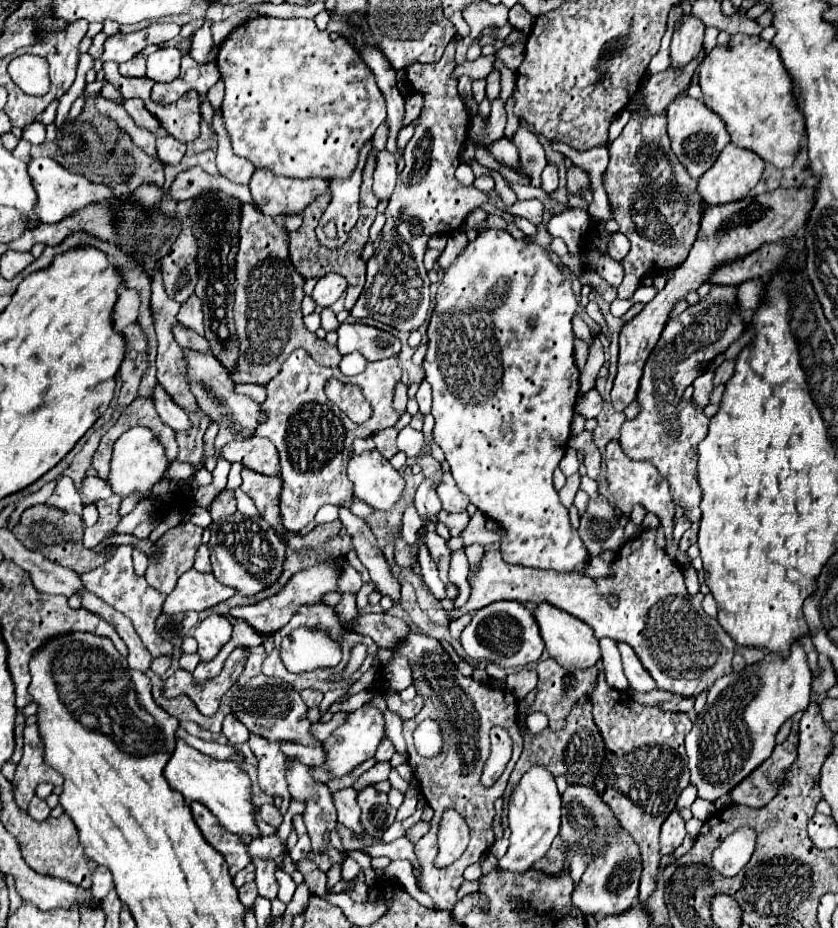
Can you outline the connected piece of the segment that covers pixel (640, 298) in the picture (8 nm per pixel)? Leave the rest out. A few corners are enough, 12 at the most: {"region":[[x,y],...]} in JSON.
{"region":[[654,286],[639,287],[630,300],[647,304],[658,291]]}

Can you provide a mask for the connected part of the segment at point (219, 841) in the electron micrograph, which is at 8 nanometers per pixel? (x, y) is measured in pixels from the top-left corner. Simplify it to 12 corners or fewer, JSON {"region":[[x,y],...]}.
{"region":[[204,804],[192,816],[204,838],[224,856],[230,874],[250,862],[240,836],[224,830]]}

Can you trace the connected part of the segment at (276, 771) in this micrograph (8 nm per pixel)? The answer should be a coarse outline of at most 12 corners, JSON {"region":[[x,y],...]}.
{"region":[[258,734],[248,740],[258,758],[260,788],[280,796],[280,814],[290,806],[284,780],[286,756],[278,742],[266,742]]}

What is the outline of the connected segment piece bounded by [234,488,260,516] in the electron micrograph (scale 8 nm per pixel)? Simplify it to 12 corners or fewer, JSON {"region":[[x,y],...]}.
{"region":[[240,488],[234,490],[238,512],[260,516],[254,502]]}

